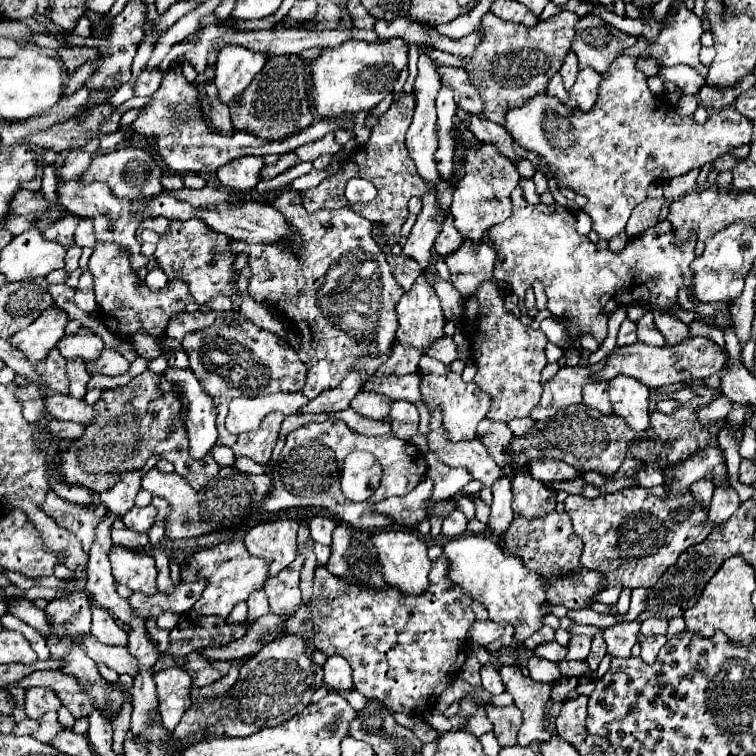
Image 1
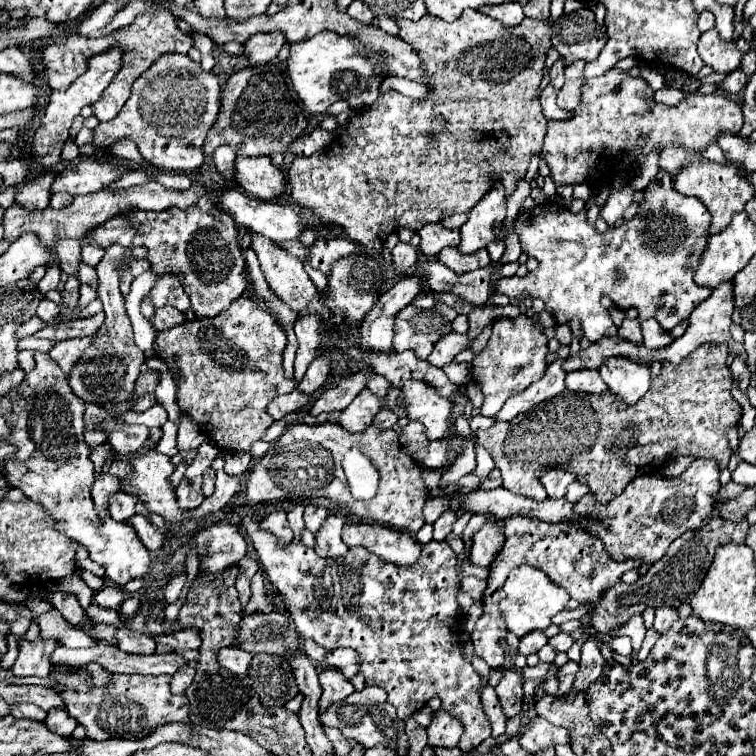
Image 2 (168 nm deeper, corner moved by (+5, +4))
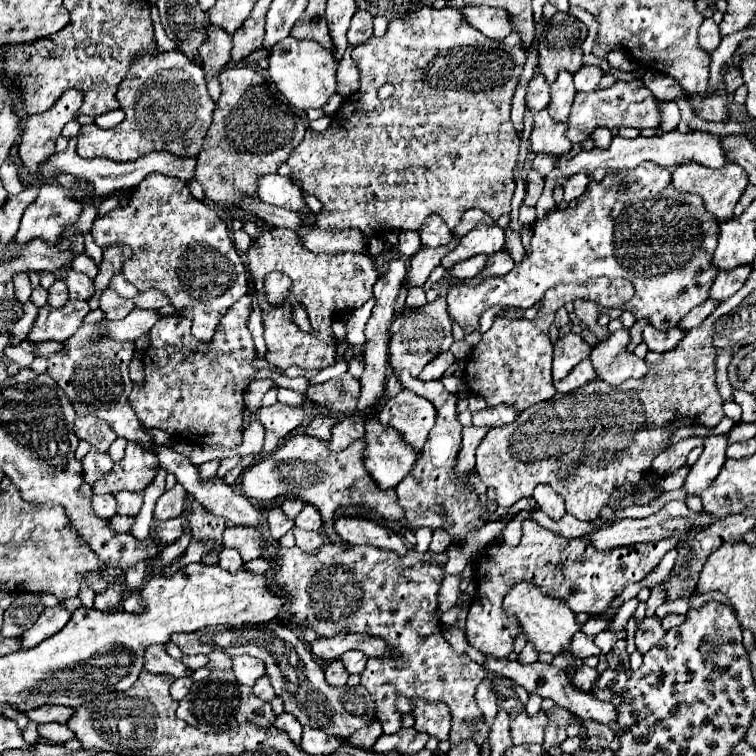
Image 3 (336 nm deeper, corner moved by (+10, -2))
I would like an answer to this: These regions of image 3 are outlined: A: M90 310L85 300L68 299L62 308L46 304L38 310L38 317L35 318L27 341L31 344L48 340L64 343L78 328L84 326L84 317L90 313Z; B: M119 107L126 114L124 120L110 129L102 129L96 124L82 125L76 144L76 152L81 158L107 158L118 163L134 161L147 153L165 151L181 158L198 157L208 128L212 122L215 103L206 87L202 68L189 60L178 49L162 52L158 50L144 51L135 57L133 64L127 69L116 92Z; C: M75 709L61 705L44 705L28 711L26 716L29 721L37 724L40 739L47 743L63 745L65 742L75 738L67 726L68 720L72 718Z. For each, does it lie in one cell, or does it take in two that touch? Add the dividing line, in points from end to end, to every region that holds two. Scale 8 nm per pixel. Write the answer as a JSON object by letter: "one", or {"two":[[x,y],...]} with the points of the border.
{"A":"one","B":"one","C":{"two":[[66,724],[46,722],[37,725]]}}

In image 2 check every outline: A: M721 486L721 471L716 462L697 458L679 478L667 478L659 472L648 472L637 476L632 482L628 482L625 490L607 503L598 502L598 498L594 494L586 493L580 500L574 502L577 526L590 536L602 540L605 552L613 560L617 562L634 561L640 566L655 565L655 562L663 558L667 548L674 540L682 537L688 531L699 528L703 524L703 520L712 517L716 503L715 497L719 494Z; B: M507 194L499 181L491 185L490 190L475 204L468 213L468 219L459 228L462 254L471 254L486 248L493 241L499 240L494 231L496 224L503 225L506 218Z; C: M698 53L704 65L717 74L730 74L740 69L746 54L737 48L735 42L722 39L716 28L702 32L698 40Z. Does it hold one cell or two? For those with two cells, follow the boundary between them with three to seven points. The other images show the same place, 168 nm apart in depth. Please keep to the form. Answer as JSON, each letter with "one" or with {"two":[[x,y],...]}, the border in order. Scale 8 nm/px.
{"A":"one","B":"one","C":"one"}

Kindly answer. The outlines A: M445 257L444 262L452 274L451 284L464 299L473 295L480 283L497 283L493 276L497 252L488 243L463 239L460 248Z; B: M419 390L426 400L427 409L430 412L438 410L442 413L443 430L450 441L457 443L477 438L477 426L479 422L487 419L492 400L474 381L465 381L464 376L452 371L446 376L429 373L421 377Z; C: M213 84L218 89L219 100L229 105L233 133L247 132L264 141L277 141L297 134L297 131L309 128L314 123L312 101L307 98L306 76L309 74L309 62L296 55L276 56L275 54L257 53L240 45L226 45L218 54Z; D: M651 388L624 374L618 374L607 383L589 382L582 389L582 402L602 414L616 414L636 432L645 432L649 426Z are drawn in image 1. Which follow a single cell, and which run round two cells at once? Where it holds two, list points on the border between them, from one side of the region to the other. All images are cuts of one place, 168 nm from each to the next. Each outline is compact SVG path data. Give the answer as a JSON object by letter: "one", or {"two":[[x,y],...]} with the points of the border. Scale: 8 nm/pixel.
{"A":"one","B":"one","C":{"two":[[268,54],[263,67],[229,104]]},"D":{"two":[[607,383],[608,399],[613,412]]}}

